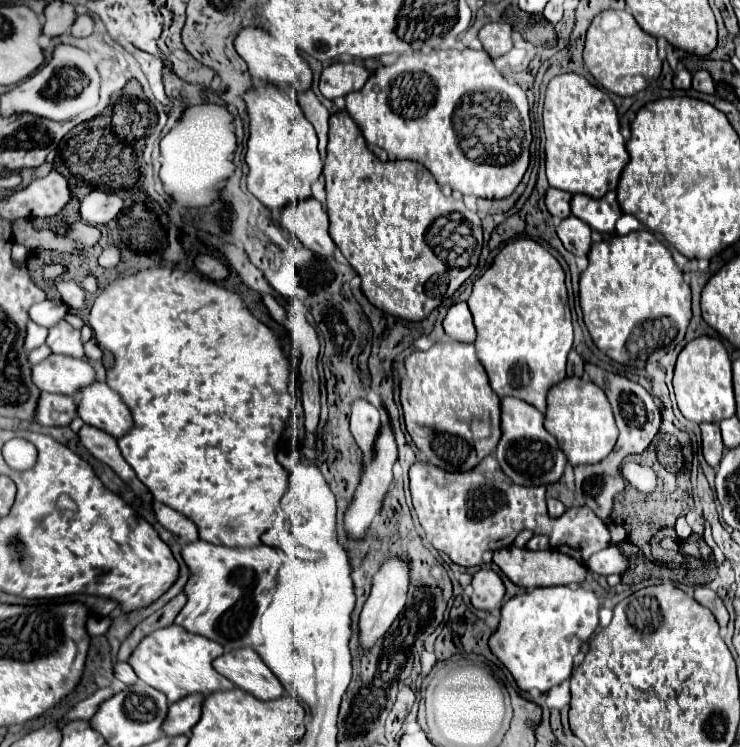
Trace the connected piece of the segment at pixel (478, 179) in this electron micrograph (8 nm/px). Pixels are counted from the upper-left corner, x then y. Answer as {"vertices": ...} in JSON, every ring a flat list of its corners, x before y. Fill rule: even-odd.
{"vertices":[[462,48,462,50,432,50,428,54,410,54,410,56,400,56,394,64,390,66,382,66,378,68,370,80,364,84,364,88,360,88,358,92,352,92,346,96,346,105,344,110,348,110,348,114,354,118,354,122,360,126,368,149,380,158,382,161,397,160,416,160,420,164,424,164,440,186,442,193,446,198,452,200,460,200,470,212,472,212,473,204,477,199,484,198,488,200,502,200,508,198,516,186,522,182,522,176,528,170,530,164,530,144,532,144,532,126,530,126,530,114,528,114,528,98,526,92,516,86,510,84,496,68,492,58,488,56,486,50,472,50,472,48]]}

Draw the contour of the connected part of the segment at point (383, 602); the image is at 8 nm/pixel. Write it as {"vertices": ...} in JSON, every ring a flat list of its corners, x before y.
{"vertices":[[392,556,382,566,372,578,372,588,370,594,364,602,364,608,360,612,358,620,358,642,362,650,370,650,374,646,374,640,380,640,380,636,386,634,386,630,392,626,392,622,398,618,398,614,406,606,406,594,410,588,410,558,408,556]]}

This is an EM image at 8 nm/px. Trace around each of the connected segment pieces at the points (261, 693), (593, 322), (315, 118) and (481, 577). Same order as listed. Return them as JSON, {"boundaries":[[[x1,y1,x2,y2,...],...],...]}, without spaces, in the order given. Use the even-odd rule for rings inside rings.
{"boundaries":[[[240,648,222,654,214,660,214,668,238,688,260,700,274,700,286,692,280,680,252,648]],[[638,230,626,236,616,234,592,244,588,260,590,264,580,278,580,306,584,324,594,344,612,360,628,366,644,366,654,354,662,356,668,352,674,364,674,356,678,352,676,346,684,340,686,328,692,318,692,294,690,286,682,278,682,270,672,258,670,248,664,246,652,232]],[[306,90,306,92,296,92,298,96,298,102,304,110,304,116,312,122,312,126,316,128,316,134,318,134,318,148,320,148,320,156,326,156,326,144,328,144,328,118,330,118,330,112,320,104,320,100,316,98,316,94,312,90]],[[478,570,474,574,474,580,472,580,472,606,478,608,478,610,494,610,494,608,500,608,502,606,502,598,506,594,506,588,502,584,502,578,492,572,492,570]]]}

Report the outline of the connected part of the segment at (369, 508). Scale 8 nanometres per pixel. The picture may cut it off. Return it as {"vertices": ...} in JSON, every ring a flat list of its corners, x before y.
{"vertices":[[386,420,380,426,378,440,374,442,374,456,364,462,364,470,362,470,362,476,360,476,360,484,354,492,354,500,348,504,346,514,344,514,344,530,346,530,350,540,362,540,366,530,370,528,372,520,376,518,376,514,380,514,382,500,384,500,388,486,392,482,392,466,394,466,396,458,398,458,398,448,396,448,394,432,392,432,392,426,390,426,390,420]]}

